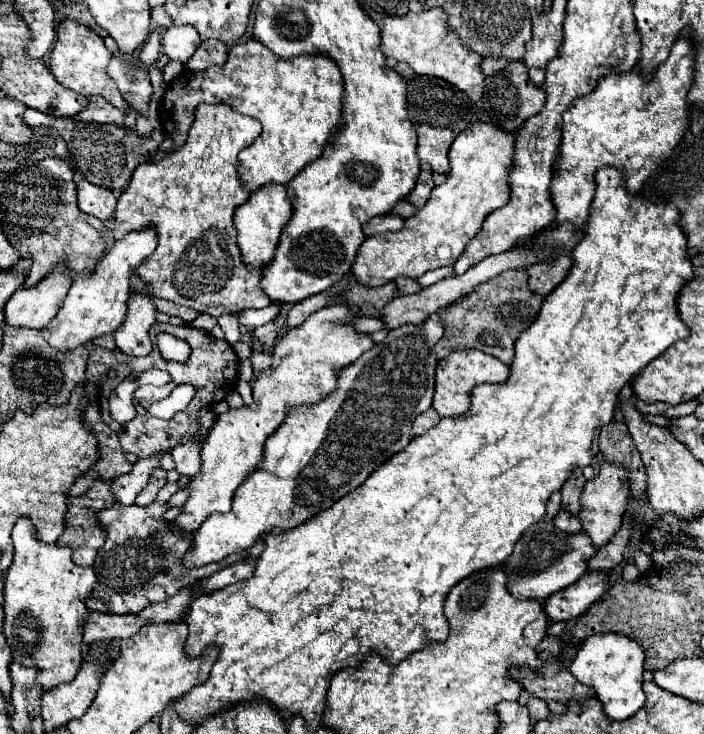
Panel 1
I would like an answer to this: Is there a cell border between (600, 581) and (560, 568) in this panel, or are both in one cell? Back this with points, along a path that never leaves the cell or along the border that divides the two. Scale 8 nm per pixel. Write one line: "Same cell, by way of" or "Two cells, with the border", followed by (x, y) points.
Two cells, with the border (543, 601), (554, 594), (554, 592), (559, 592), (570, 586), (570, 584), (577, 582), (587, 571)

